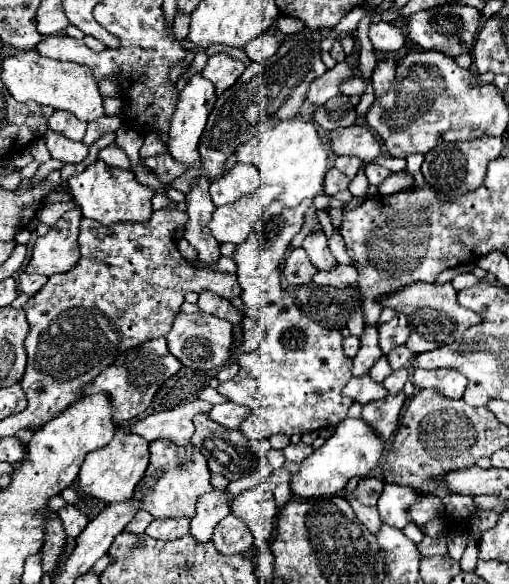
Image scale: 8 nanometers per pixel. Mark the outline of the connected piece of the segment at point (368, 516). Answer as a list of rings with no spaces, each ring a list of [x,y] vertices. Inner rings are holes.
[[[349,499],[349,503],[351,503],[351,507],[353,507],[353,511],[355,511],[355,515],[357,515],[357,519],[375,535],[377,531],[379,531],[379,527],[381,527],[381,521],[379,521],[379,513],[377,513],[377,509],[367,509],[365,505],[359,505],[357,501],[351,501]]]

